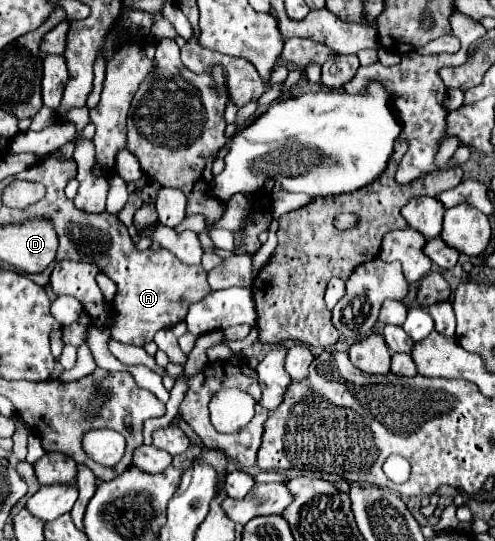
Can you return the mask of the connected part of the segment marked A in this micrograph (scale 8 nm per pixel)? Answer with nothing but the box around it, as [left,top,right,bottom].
[16,156,212,344]

